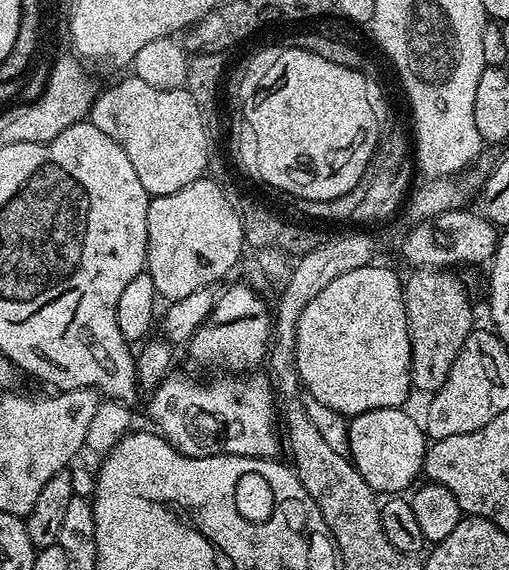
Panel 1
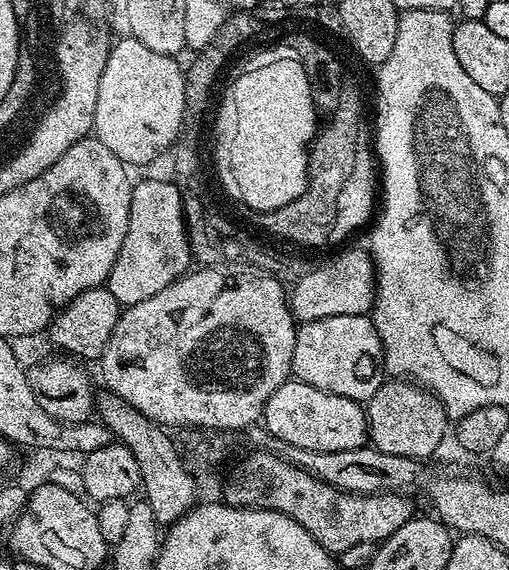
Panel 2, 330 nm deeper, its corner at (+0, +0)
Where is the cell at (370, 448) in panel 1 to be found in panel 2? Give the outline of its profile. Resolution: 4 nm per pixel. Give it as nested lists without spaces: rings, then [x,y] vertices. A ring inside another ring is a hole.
[[[290,378],[270,394],[264,407],[262,426],[274,438],[306,450],[337,452],[362,448],[369,443],[368,418],[357,401],[318,390],[295,378]]]

